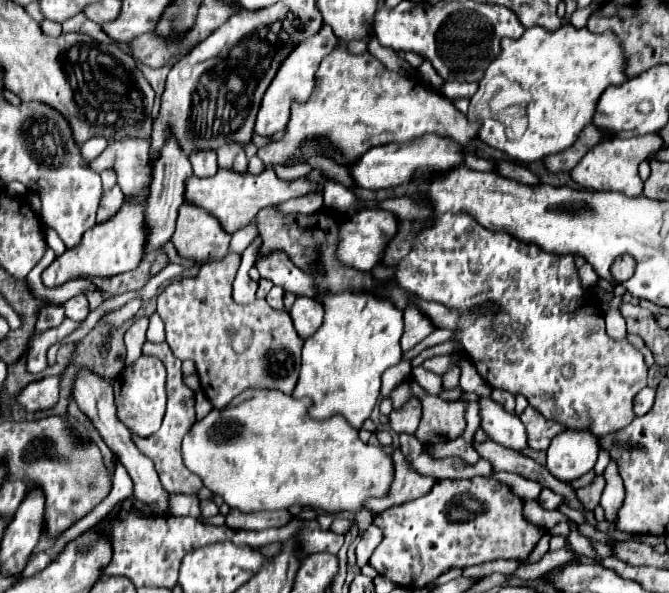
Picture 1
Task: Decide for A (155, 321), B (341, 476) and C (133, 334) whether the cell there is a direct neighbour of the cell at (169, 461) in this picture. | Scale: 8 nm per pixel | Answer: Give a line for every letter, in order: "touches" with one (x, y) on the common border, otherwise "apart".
A: touches (155, 342)
B: touches (183, 459)
C: touches (141, 347)

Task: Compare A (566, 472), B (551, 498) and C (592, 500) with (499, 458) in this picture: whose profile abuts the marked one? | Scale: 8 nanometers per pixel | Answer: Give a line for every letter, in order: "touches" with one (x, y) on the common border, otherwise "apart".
A: touches (554, 476)
B: touches (558, 493)
C: touches (581, 503)

